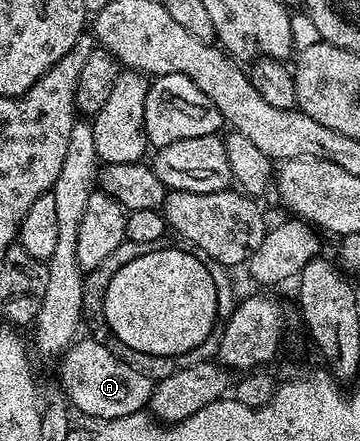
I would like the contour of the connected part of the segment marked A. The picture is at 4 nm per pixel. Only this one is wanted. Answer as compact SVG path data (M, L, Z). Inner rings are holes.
M81 340L71 344L60 356L65 399L84 415L99 416L102 422L143 411L150 403L155 381L140 374L140 370L132 370L126 359L117 356L112 349L105 348L100 341Z

